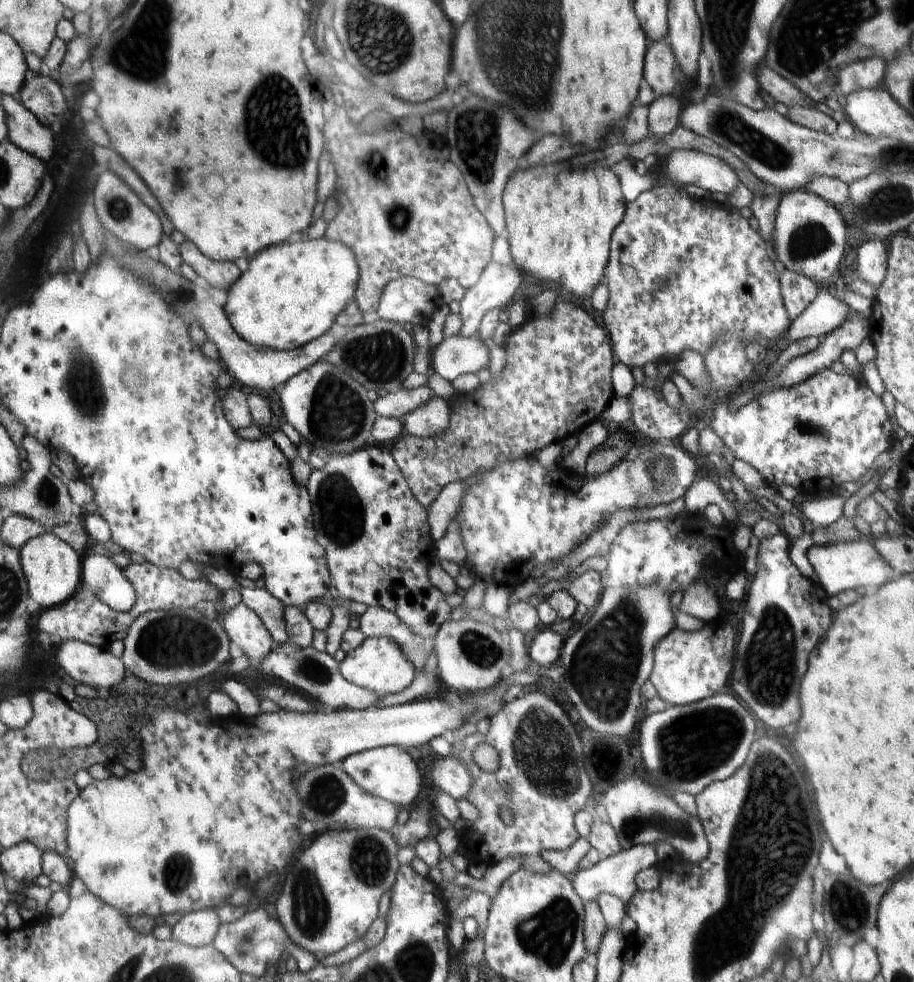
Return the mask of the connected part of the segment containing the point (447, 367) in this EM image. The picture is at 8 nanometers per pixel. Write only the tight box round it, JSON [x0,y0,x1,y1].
[430,335,491,383]

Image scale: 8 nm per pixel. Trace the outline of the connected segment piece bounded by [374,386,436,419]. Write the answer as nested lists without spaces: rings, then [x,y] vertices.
[[[428,386],[417,389],[403,388],[384,397],[378,397],[374,401],[374,408],[378,417],[403,419],[411,410],[416,410],[430,397],[436,396]]]

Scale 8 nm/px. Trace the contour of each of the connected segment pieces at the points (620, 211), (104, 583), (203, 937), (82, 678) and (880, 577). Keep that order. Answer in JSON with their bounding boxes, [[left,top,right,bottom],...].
[[502,161,626,299],[84,550,136,612],[171,909,221,947],[55,641,127,693],[807,538,890,597]]

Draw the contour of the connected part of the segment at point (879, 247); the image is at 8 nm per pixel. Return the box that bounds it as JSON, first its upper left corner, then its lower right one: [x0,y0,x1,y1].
[856,238,887,289]

